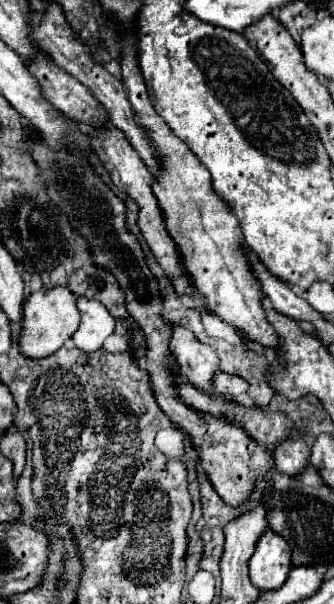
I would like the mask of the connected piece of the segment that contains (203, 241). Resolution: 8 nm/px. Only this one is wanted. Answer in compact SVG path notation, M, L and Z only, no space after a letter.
M125 38L121 50L121 78L127 88L127 96L133 110L143 114L143 128L149 130L149 138L153 146L157 146L155 150L163 160L163 170L155 176L153 192L163 210L167 230L183 256L185 270L193 278L195 286L205 294L205 302L215 314L219 314L227 324L235 326L237 330L243 330L249 340L265 348L275 348L277 334L273 326L265 320L259 284L249 270L245 252L241 250L243 236L237 218L229 212L227 204L213 192L207 168L191 154L191 150L181 140L177 140L177 136L171 134L167 124L155 112L143 76L137 68L135 42L129 38Z

